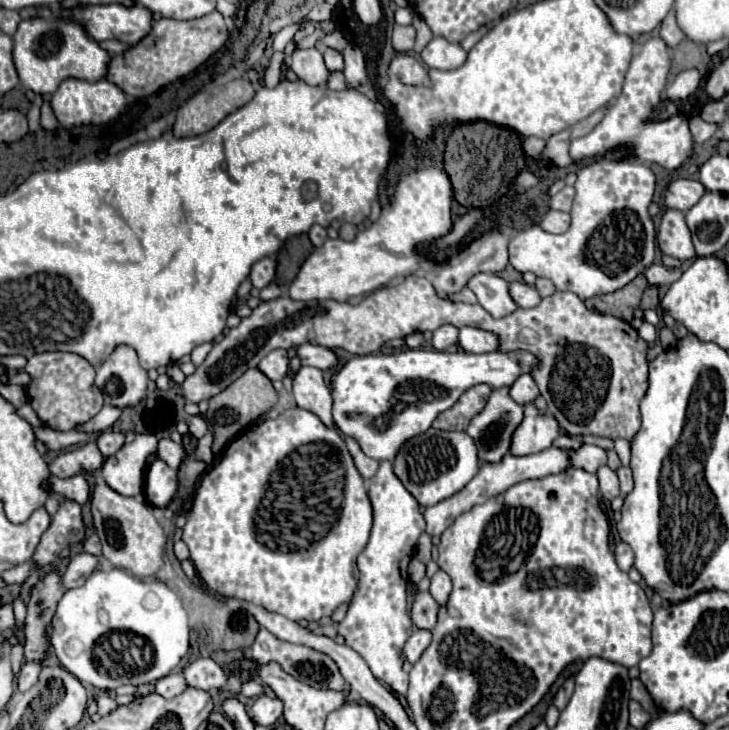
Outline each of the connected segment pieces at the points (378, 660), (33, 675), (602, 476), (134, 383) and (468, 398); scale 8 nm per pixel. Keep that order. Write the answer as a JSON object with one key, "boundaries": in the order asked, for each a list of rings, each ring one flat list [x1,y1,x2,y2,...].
{"boundaries":[[[387,460,379,462,379,472,369,480,369,498,373,504,373,528,365,550,357,556,359,584,349,600,347,614,337,626,337,634,345,638,371,668,377,680,391,686,395,694,407,692,407,674,403,672,403,646,411,634,411,614,407,604,407,568,413,556,413,548,425,532,423,514,419,502,411,492,395,478,393,466]],[[33,662,23,664,23,666,21,666,21,672,17,674,17,688,19,688,21,692,29,690,29,688,37,682,39,672,41,672,41,666,39,666,39,664,33,664]],[[601,466,597,470,597,478,599,478,599,492,607,500,613,500,615,496,619,496,619,478,609,466]],[[119,344,97,368,95,386,107,404,125,408,135,406,147,390,147,372,141,368,135,350]],[[487,384,473,386,459,398,459,402,453,408,439,414,439,418,433,422,433,428,467,430,467,422,471,422,471,418,475,418,475,414,483,410,483,406,487,404,487,398,491,396,491,390,493,388]]]}

